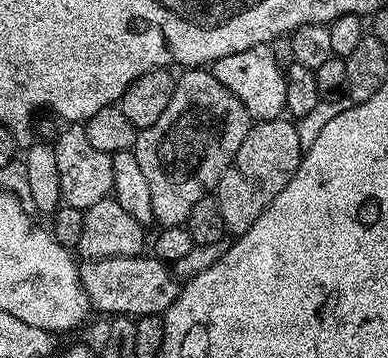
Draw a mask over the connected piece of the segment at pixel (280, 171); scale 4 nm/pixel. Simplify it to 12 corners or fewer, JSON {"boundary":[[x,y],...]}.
{"boundary":[[290,118],[252,126],[213,192],[243,235],[305,148]]}

